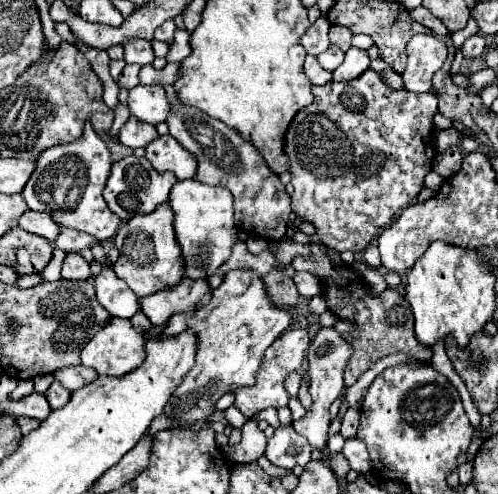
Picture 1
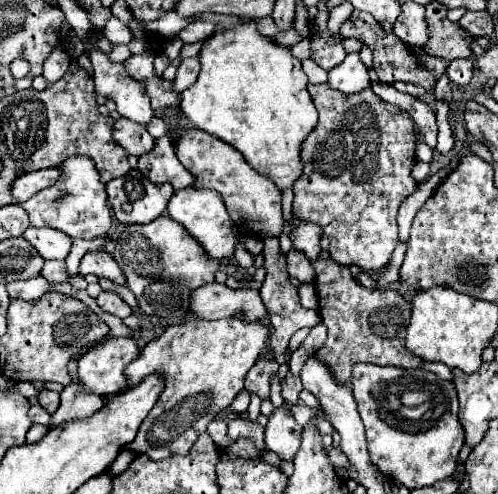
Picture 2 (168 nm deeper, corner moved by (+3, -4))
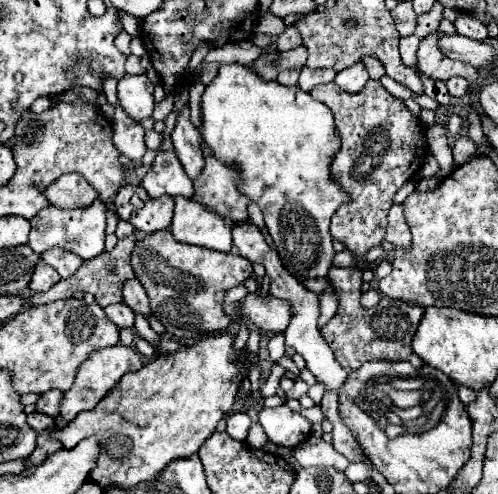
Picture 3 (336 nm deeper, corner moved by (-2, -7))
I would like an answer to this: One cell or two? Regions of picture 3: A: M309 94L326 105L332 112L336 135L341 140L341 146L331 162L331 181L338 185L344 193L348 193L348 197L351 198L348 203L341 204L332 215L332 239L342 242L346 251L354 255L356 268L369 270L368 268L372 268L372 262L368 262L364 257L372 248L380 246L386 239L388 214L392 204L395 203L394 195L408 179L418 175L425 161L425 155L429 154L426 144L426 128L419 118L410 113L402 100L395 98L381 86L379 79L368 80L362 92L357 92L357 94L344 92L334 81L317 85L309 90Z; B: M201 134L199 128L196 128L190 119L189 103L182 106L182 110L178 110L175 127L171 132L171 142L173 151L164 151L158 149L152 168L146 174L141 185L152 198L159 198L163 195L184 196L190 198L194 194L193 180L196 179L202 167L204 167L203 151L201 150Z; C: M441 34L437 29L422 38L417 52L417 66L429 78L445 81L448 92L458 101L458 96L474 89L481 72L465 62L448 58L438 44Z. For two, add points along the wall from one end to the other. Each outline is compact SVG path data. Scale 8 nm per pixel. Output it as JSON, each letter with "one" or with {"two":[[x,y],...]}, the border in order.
{"A":"one","B":{"two":[[172,151],[181,166],[192,181]]},"C":{"two":[[445,81],[455,75],[459,75],[467,81],[470,89]]}}

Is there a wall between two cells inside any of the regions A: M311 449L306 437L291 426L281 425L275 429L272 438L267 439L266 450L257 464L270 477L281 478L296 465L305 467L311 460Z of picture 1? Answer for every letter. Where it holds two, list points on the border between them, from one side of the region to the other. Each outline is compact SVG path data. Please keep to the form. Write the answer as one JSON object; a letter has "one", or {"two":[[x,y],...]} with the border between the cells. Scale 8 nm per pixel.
{"A":{"two":[[263,457],[271,463],[290,470]]}}

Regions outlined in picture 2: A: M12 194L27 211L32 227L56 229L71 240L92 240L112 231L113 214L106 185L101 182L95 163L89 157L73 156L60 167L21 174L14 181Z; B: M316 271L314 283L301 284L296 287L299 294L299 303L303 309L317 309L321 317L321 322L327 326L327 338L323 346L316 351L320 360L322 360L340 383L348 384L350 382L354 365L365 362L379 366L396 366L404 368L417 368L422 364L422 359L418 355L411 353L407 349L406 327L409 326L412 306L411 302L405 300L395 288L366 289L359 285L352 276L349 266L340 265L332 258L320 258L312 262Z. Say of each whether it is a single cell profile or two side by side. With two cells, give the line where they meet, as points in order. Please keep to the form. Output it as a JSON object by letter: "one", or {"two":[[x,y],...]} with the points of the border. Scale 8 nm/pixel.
{"A":{"two":[[60,167],[61,172],[50,187],[37,192],[22,204]]},"B":{"two":[[314,283],[317,297],[318,310]]}}

